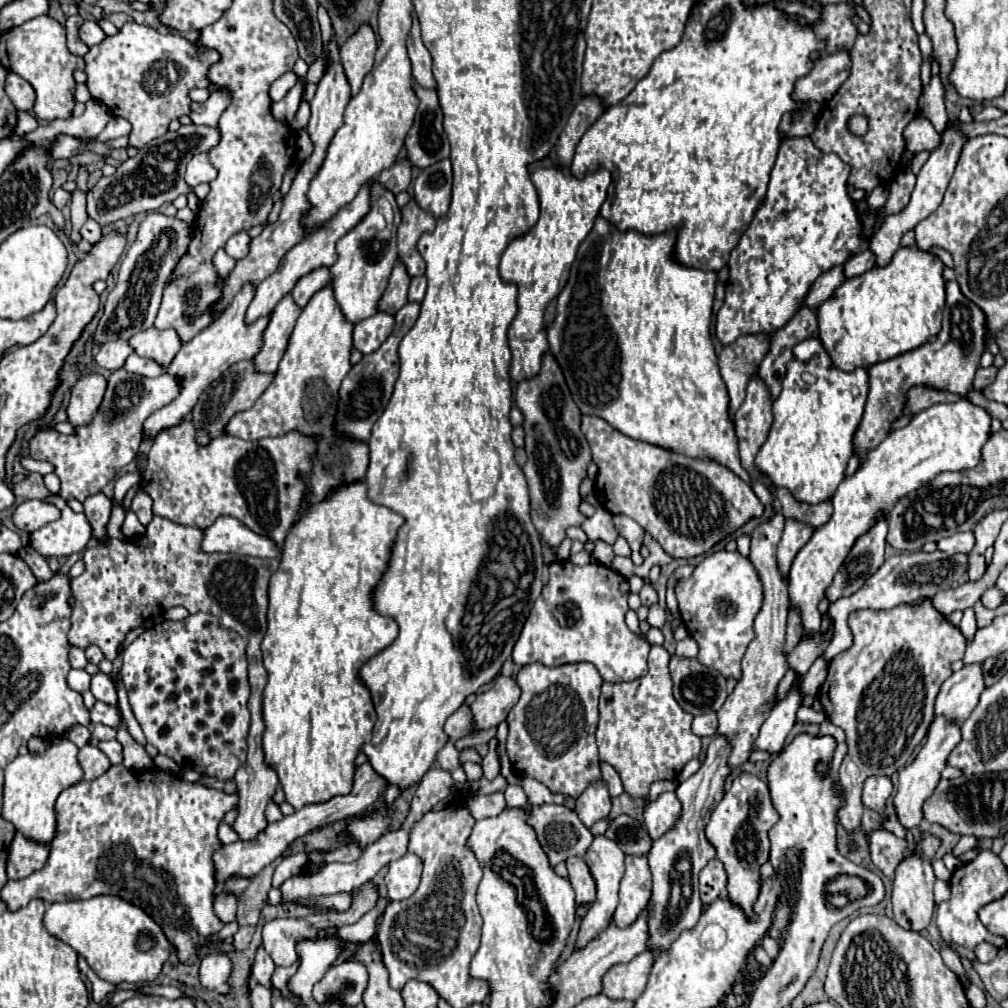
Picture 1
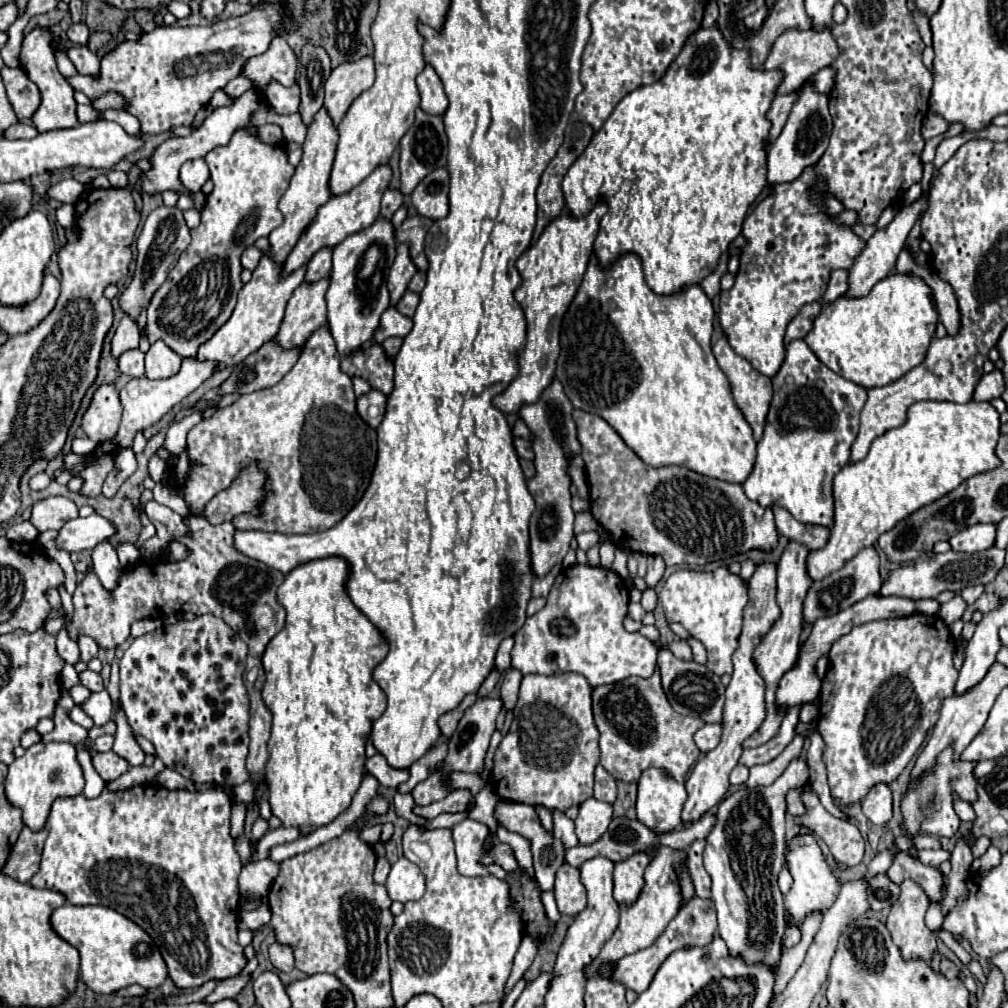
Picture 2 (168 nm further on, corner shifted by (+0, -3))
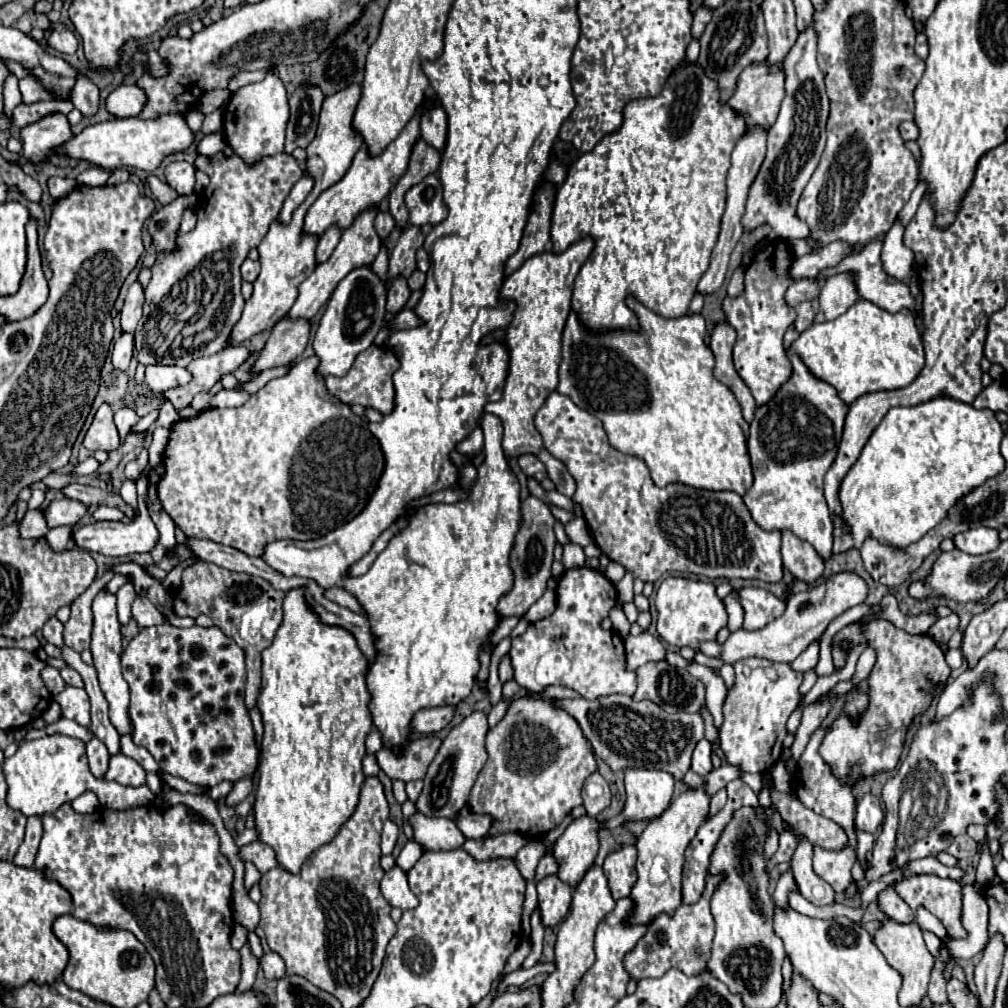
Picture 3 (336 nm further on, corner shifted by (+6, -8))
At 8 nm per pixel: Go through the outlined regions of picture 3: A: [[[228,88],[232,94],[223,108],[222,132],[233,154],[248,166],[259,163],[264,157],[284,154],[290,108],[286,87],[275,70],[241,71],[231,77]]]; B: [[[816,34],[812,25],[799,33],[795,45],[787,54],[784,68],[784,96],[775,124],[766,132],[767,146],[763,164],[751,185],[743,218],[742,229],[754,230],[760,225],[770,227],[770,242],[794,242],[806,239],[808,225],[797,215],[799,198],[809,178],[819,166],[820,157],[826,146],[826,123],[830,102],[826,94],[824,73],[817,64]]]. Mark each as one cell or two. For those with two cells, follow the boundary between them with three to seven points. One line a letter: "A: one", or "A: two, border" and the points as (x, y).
A: two, border (271, 71), (261, 80), (245, 84), (232, 94)
B: one

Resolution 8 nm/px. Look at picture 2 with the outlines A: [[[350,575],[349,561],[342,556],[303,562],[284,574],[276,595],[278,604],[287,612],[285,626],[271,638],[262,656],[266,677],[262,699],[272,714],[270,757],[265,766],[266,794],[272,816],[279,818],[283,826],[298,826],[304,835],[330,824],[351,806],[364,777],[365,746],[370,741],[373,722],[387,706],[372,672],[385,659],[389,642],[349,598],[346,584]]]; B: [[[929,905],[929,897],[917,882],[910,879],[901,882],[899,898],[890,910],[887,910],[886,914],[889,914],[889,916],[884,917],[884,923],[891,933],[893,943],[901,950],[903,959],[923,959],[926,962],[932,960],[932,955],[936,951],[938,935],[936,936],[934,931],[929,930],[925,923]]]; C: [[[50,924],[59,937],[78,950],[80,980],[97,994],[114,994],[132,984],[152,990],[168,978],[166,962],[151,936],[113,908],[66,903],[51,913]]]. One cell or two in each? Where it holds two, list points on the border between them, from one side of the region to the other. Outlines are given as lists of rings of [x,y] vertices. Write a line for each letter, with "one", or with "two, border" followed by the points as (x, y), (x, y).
A: one
B: one
C: one

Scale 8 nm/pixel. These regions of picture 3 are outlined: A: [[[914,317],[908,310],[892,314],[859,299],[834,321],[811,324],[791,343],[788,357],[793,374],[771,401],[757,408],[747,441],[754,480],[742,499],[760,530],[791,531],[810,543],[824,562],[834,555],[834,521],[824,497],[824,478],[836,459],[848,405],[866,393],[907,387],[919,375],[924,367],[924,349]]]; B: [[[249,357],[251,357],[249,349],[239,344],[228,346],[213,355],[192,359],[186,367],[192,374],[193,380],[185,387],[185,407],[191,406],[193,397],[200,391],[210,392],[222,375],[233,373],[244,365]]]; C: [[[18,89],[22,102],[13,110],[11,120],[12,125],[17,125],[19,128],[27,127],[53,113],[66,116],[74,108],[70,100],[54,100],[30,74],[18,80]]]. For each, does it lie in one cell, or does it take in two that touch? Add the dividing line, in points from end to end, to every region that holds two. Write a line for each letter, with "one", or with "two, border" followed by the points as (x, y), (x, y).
A: two, border (789, 354), (794, 354), (816, 378), (827, 382), (847, 405)
B: one
C: two, border (52, 99), (39, 99), (30, 104), (21, 102)

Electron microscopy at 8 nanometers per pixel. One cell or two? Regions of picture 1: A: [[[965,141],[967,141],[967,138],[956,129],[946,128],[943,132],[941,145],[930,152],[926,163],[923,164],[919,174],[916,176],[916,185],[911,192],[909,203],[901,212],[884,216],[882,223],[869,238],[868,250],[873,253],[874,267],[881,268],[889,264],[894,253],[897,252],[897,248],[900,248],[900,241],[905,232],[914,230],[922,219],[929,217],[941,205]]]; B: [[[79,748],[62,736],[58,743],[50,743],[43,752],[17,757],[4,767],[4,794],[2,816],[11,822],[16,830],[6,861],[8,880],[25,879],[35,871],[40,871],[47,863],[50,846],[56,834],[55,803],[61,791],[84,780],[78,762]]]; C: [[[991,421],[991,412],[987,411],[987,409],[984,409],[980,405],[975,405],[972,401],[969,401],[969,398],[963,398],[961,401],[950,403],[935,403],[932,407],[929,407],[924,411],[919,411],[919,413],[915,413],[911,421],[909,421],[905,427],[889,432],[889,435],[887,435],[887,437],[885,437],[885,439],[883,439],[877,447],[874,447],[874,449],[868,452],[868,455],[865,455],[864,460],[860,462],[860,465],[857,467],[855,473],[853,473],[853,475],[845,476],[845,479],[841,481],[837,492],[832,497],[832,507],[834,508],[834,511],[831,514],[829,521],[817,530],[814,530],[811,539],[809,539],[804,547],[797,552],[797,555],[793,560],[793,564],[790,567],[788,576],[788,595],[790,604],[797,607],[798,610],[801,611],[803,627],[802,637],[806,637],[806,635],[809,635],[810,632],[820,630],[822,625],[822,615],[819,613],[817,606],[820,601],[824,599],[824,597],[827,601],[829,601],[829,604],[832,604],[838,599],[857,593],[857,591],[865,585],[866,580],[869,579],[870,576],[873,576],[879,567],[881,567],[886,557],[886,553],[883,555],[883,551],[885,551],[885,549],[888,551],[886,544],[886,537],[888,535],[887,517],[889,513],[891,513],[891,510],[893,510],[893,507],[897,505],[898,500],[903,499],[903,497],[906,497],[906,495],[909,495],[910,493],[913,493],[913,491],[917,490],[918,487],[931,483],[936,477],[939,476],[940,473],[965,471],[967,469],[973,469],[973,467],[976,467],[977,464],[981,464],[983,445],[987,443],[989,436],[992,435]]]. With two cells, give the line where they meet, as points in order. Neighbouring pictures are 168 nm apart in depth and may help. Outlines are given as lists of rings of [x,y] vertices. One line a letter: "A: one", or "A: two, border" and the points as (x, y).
A: one
B: two, border (16, 832), (21, 832), (34, 841), (44, 842), (48, 845)
C: two, border (886, 518), (879, 519), (852, 545), (833, 575), (831, 582), (825, 588), (824, 596)

